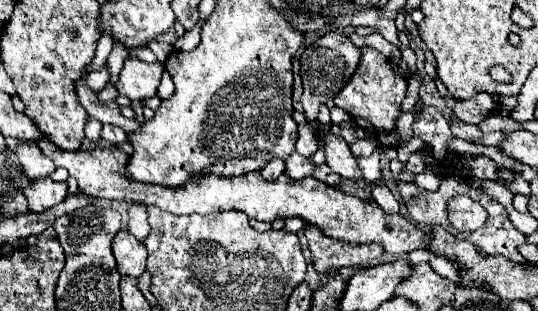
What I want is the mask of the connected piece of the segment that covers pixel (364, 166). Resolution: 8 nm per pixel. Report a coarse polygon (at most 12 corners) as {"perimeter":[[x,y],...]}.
{"perimeter":[[378,150],[366,158],[358,158],[364,180],[380,184]]}

